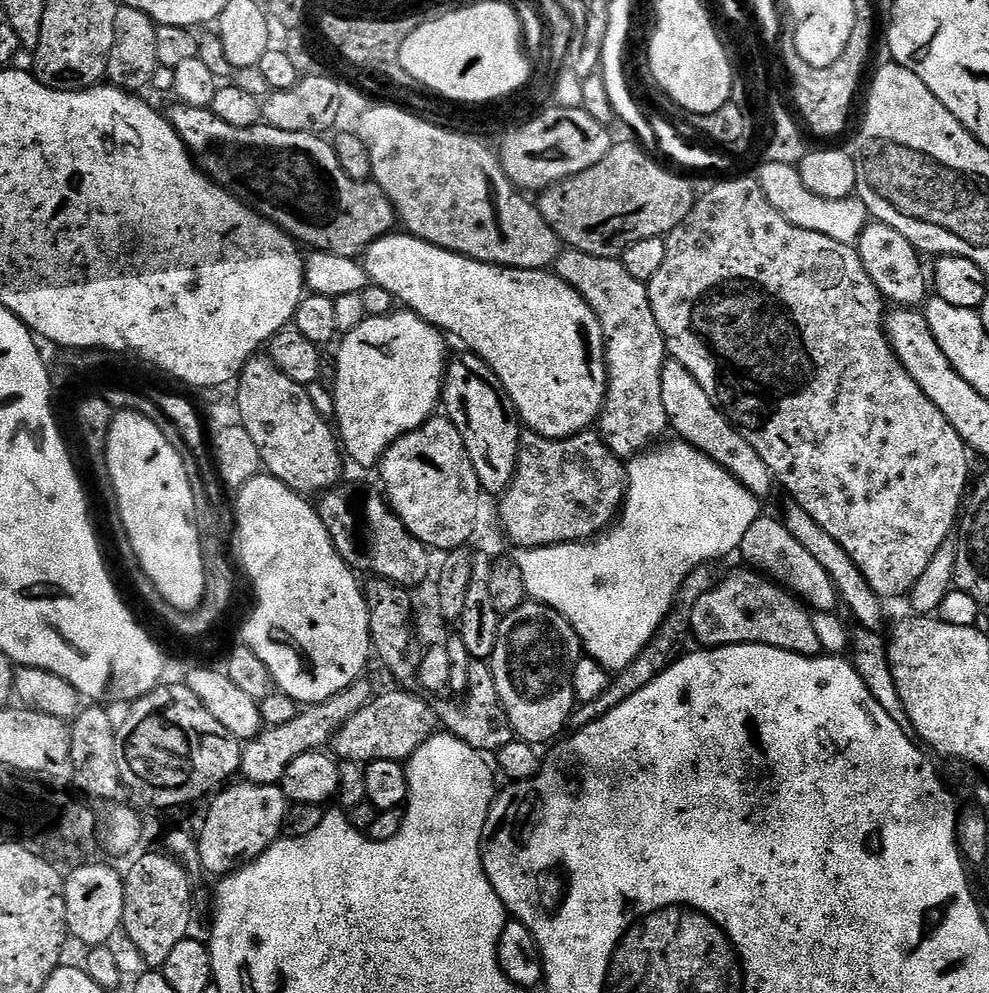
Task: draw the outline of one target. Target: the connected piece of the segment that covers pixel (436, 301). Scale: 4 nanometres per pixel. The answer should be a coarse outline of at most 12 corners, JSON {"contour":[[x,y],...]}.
{"contour":[[414,235],[369,281],[461,340],[527,431],[566,440],[608,393],[594,310],[555,271]]}

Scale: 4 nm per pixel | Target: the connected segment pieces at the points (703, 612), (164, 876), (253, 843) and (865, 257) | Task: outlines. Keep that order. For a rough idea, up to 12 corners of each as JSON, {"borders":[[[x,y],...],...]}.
{"borders":[[[755,570],[728,572],[693,610],[704,648],[821,655],[813,613]],[[163,851],[124,876],[123,935],[152,970],[189,935],[192,884]],[[232,782],[196,841],[205,873],[252,864],[285,831],[280,784]],[[879,222],[854,247],[889,305],[929,299],[921,253]]]}

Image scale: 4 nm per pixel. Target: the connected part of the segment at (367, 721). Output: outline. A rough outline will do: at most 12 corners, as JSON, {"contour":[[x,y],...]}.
{"contour":[[408,690],[377,695],[334,734],[337,761],[407,762],[437,731]]}

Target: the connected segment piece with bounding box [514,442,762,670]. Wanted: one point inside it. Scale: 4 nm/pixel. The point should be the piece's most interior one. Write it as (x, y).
(681, 509)

